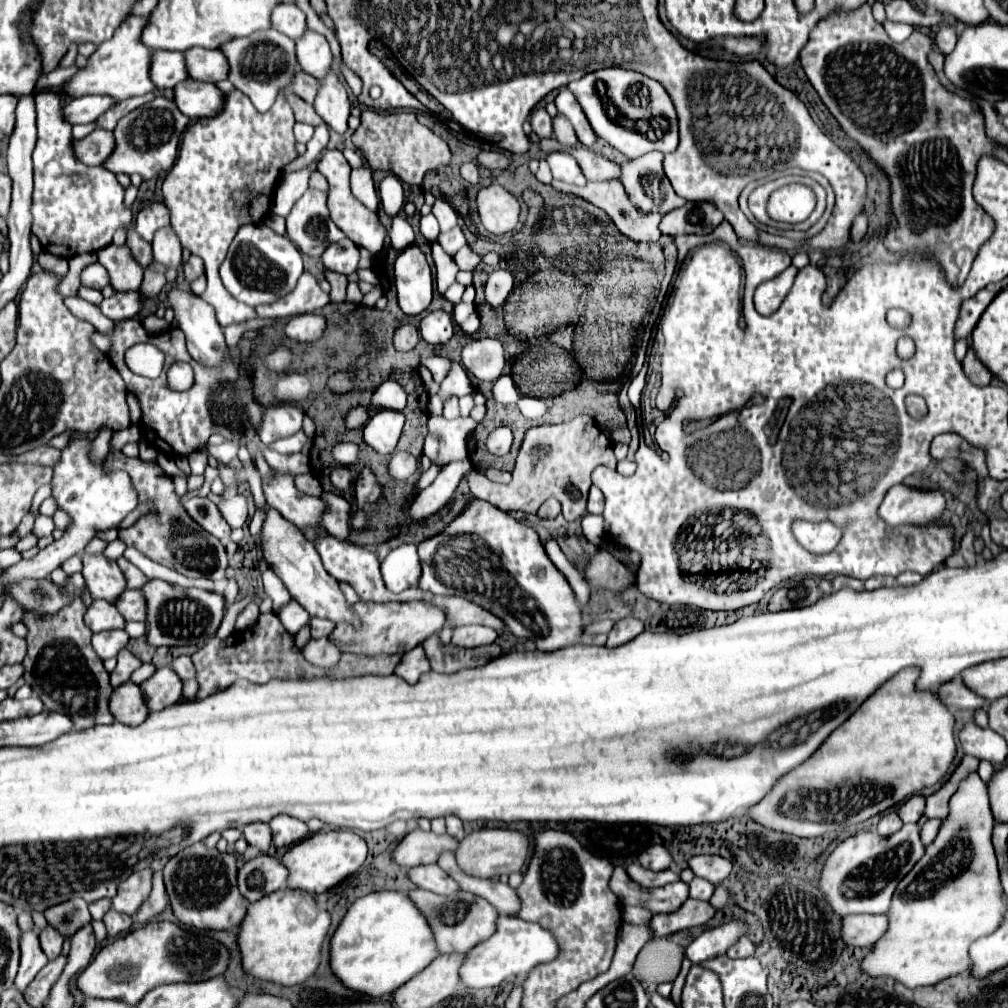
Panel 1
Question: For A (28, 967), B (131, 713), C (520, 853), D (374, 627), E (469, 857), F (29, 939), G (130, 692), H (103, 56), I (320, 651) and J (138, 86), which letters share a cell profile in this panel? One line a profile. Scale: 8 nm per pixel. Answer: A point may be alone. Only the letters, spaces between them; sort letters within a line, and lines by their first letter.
A F
B G
C E
D
H J
I

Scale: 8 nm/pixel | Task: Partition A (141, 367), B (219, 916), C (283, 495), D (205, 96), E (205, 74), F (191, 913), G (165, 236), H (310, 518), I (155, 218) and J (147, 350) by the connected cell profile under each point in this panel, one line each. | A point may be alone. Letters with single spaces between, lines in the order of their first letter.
A J
B F
C H
D
E
G
I

